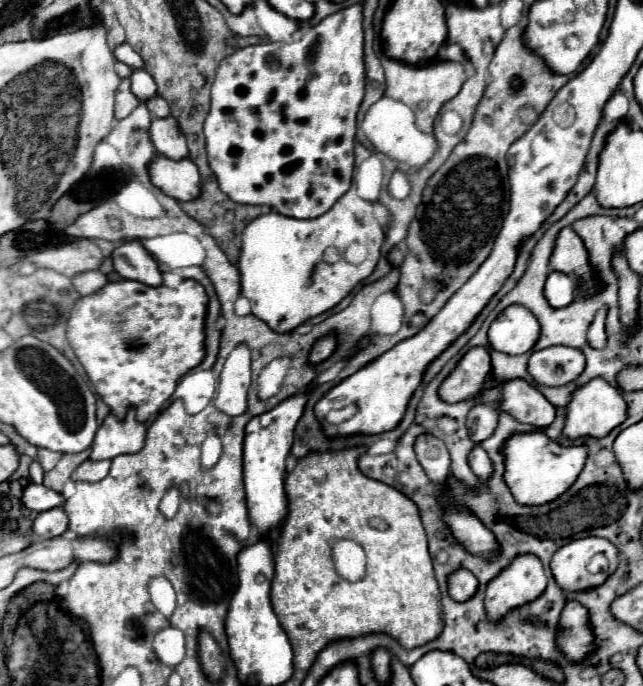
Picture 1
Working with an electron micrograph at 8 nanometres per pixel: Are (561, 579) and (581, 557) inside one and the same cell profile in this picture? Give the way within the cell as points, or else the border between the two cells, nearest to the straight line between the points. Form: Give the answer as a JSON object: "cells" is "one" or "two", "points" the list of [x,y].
{"cells":"one","points":[[572,570]]}

